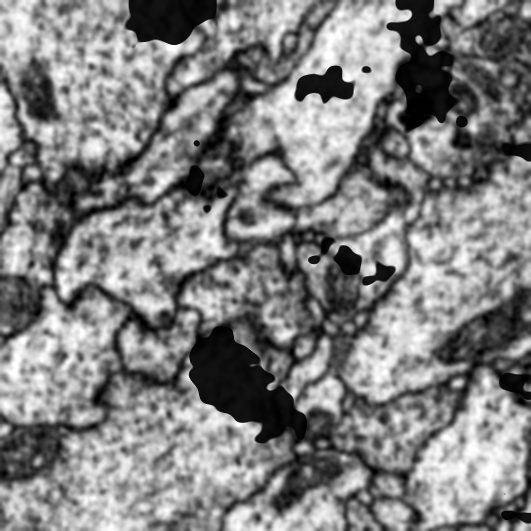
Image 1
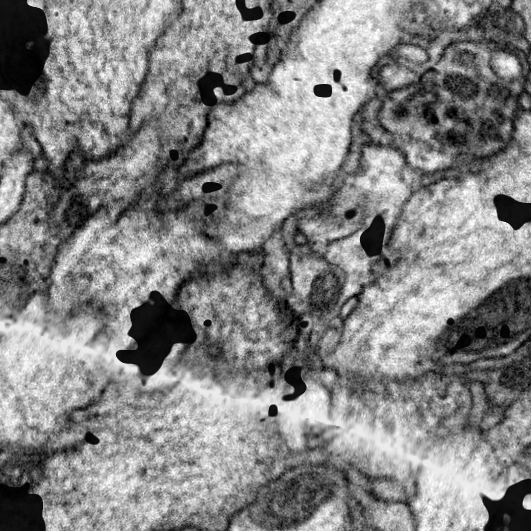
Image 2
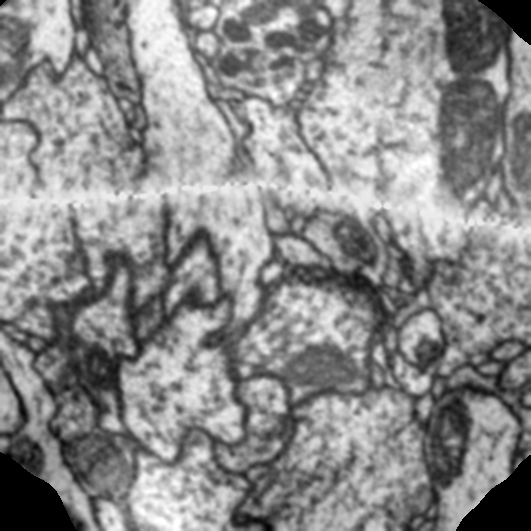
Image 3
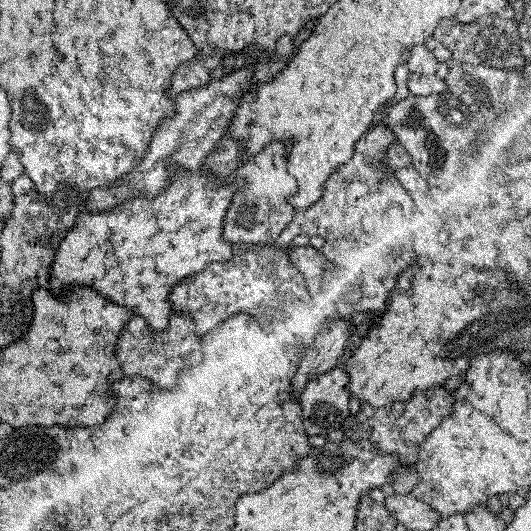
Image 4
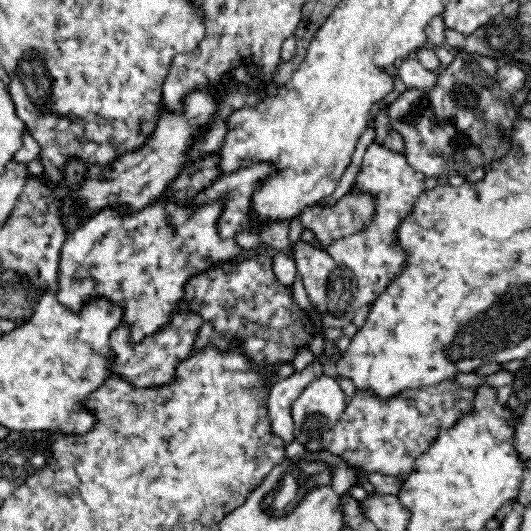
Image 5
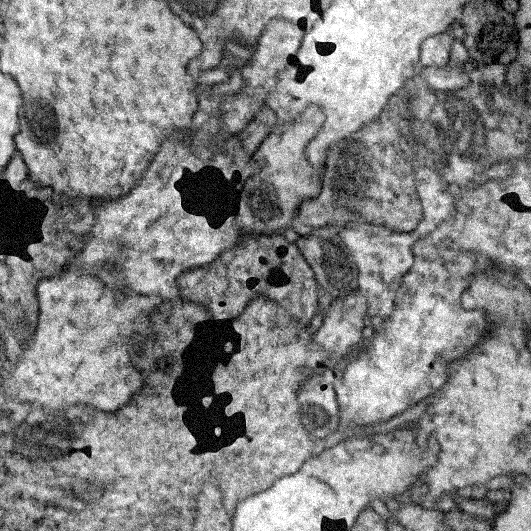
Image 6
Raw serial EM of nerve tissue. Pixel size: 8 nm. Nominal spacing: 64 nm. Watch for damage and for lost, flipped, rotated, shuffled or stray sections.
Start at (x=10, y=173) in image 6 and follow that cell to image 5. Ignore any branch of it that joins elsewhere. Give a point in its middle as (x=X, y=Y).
(x=30, y=150)

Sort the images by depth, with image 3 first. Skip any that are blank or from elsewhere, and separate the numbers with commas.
3, 2, 5, 1, 4, 6

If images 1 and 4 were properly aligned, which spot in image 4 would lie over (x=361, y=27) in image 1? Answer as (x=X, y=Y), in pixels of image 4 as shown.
(x=354, y=33)

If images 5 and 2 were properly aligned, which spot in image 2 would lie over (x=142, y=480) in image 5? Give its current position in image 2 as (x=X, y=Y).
(x=145, y=478)

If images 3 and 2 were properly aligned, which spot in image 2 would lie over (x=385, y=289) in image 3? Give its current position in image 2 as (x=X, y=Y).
(x=305, y=344)

